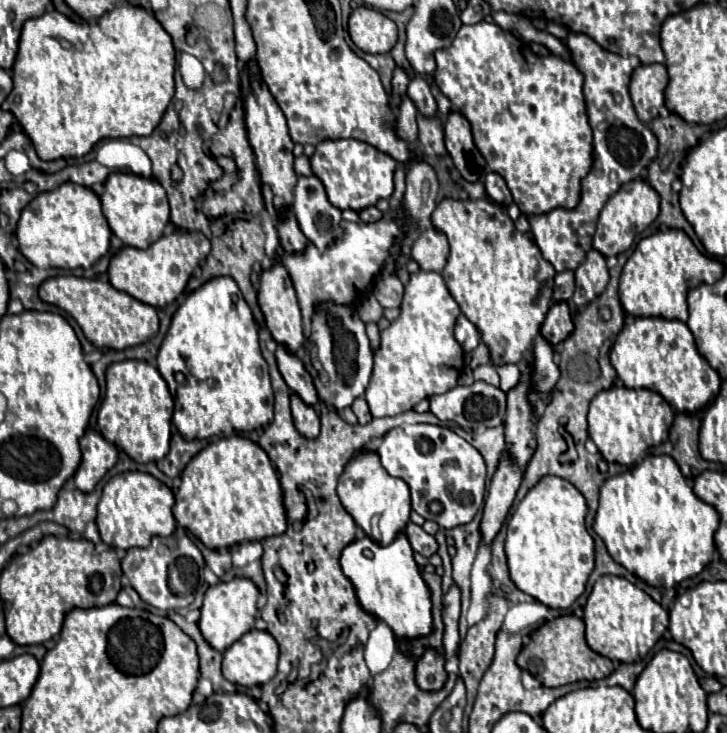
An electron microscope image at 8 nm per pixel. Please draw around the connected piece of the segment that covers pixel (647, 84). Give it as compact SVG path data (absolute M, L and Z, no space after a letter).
M640 65L630 79L630 97L638 119L650 123L658 115L658 107L664 105L664 89L668 85L666 65Z

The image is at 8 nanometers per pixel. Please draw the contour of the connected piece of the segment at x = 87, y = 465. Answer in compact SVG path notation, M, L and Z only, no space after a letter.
M86 431L84 437L80 437L80 449L82 463L74 475L74 481L80 491L88 493L106 475L106 471L114 467L118 461L118 449L98 431Z

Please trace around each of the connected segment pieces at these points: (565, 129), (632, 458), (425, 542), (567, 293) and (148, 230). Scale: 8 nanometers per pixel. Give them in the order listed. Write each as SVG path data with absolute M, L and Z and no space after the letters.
M480 21L476 25L462 25L456 39L452 41L450 49L440 49L436 51L436 71L434 71L434 81L438 85L438 89L450 99L452 107L462 113L468 123L472 125L472 135L474 135L474 143L478 147L478 151L482 153L482 157L486 159L486 165L504 177L514 203L520 207L522 215L532 217L532 215L544 215L550 213L552 209L576 209L580 203L580 189L582 189L582 179L590 173L592 169L592 127L588 125L588 113L586 113L586 101L584 101L584 75L576 69L576 65L572 65L572 61L564 61L556 55L548 55L548 57L538 57L534 55L528 45L524 41L520 41L516 35L500 29L496 23L488 23L488 21Z
M610 387L606 391L600 391L590 403L588 434L606 461L632 465L638 459L642 459L650 447L660 445L668 439L668 429L672 421L672 407L656 391Z
M408 523L406 537L408 537L412 549L416 553L420 553L422 557L430 557L430 555L434 555L438 551L438 541L432 535L428 535L422 527L414 525L414 523Z
M564 271L558 273L554 279L554 295L552 301L560 303L560 301L568 301L574 293L574 273L572 271Z
M110 173L104 183L104 193L100 195L104 217L112 229L112 233L122 239L124 245L132 245L138 249L146 249L152 241L158 241L164 235L164 229L170 221L170 207L164 187L156 179L136 177L134 173Z

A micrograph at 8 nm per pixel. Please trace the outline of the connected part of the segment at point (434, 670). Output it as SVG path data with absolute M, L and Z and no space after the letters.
M426 649L424 655L416 661L416 685L424 691L436 691L444 687L448 673L444 669L444 655L434 649Z

